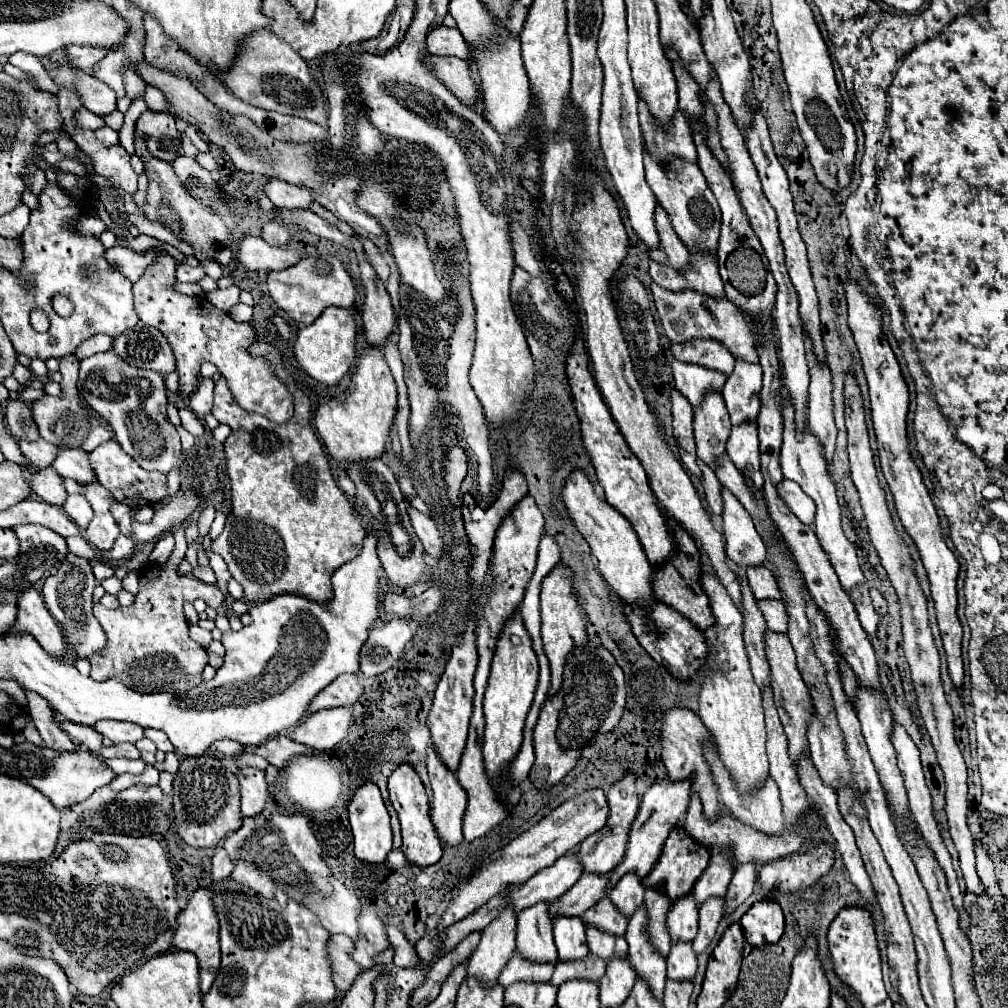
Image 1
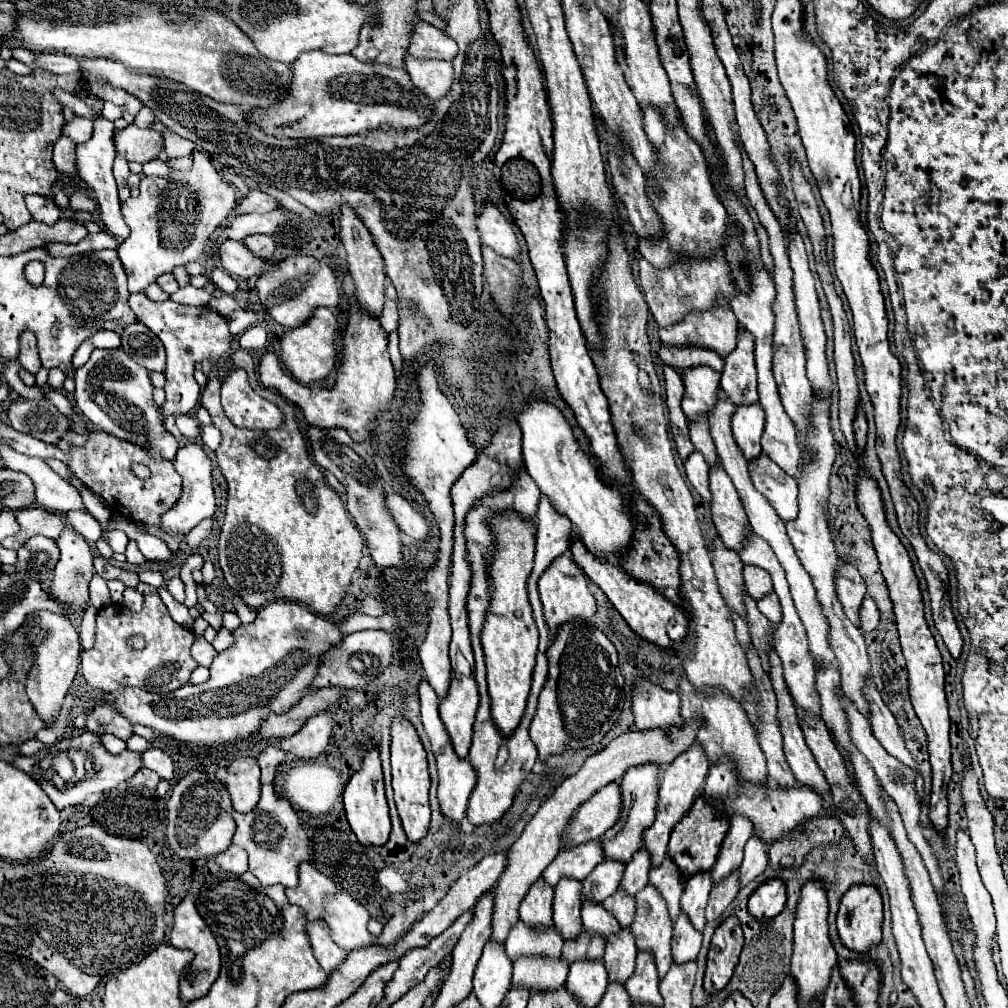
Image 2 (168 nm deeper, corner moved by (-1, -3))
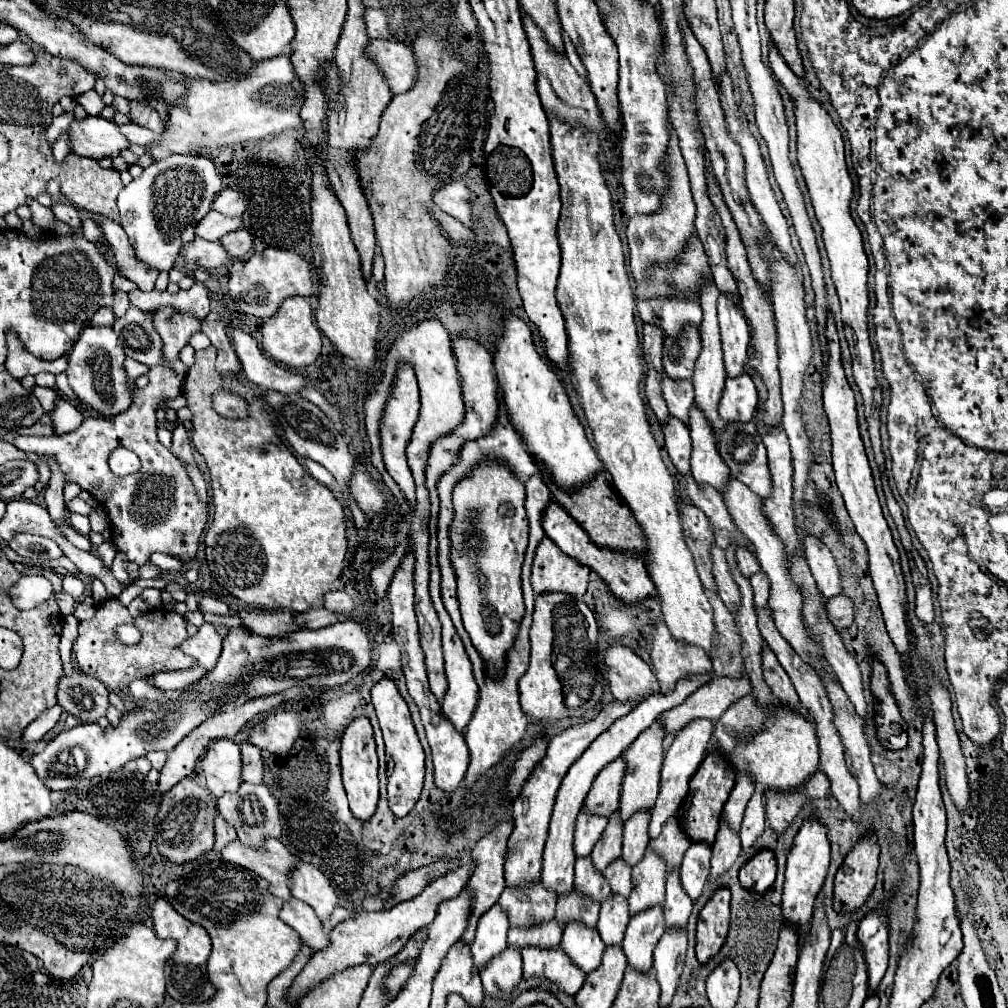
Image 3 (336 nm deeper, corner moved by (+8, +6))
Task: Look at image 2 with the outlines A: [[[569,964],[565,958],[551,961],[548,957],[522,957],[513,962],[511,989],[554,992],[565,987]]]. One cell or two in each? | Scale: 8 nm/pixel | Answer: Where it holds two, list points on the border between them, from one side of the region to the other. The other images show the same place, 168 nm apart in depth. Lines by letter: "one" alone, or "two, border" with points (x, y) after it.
A: one

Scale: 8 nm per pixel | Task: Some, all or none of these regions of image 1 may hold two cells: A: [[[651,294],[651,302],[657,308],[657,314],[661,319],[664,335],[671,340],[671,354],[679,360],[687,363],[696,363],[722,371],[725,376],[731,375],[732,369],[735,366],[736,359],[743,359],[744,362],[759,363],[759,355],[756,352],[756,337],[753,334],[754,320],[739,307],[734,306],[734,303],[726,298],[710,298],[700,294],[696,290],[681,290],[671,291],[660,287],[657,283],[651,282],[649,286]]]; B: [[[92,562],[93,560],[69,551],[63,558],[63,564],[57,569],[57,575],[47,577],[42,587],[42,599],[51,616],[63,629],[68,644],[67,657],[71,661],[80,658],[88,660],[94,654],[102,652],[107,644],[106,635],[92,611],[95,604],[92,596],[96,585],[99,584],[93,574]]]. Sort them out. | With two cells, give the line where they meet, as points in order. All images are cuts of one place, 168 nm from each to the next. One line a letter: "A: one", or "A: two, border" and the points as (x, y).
A: two, border (671, 342), (685, 342), (694, 337), (713, 338), (718, 340), (736, 358)
B: one

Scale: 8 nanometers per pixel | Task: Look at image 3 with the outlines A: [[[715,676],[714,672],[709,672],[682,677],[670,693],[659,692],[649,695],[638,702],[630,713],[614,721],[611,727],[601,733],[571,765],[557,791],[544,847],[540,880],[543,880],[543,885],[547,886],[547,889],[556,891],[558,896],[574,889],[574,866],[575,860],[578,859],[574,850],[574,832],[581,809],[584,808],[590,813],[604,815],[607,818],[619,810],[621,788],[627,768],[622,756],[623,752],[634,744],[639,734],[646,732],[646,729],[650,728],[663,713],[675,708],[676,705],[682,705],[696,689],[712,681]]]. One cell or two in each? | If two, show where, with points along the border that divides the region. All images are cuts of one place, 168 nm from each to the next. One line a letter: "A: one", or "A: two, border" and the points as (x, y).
A: two, border (621, 756), (608, 763), (594, 777), (584, 797), (584, 807)

